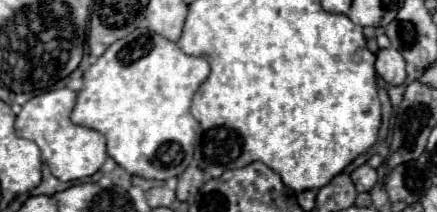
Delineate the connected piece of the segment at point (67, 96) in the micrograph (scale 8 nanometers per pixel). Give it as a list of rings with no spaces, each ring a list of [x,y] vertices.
[[[60,88],[34,96],[22,106],[22,112],[16,116],[16,134],[40,146],[42,162],[46,162],[50,172],[62,182],[92,176],[102,168],[104,160],[108,158],[106,138],[100,132],[84,126],[74,126],[70,122],[70,112],[74,104],[76,92],[70,88]]]

